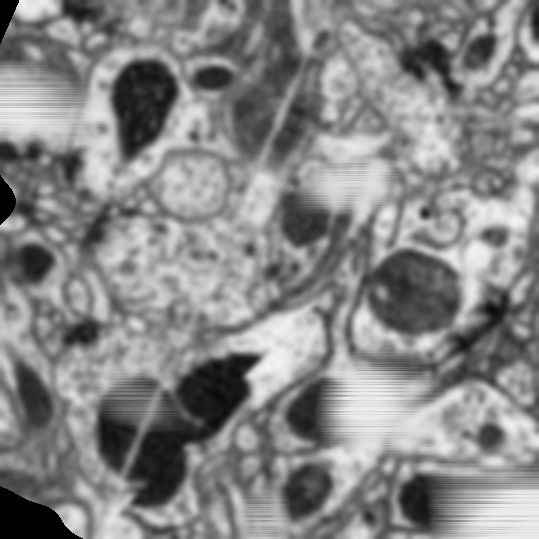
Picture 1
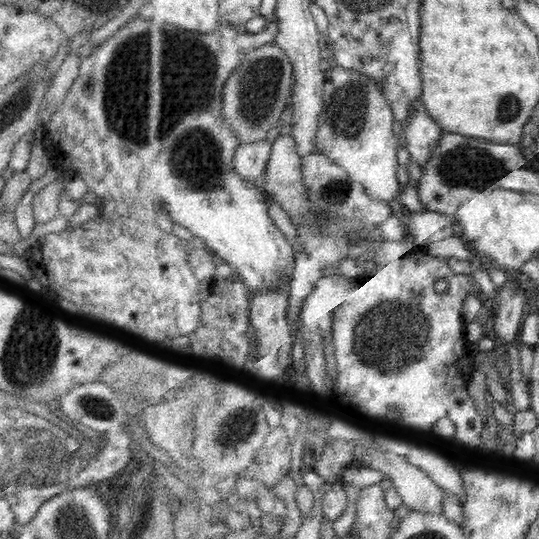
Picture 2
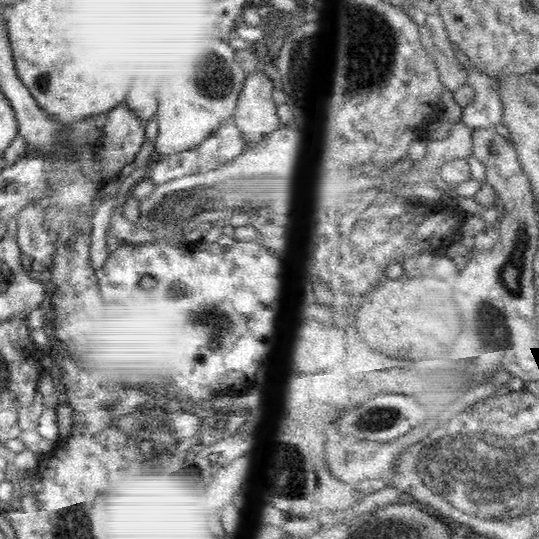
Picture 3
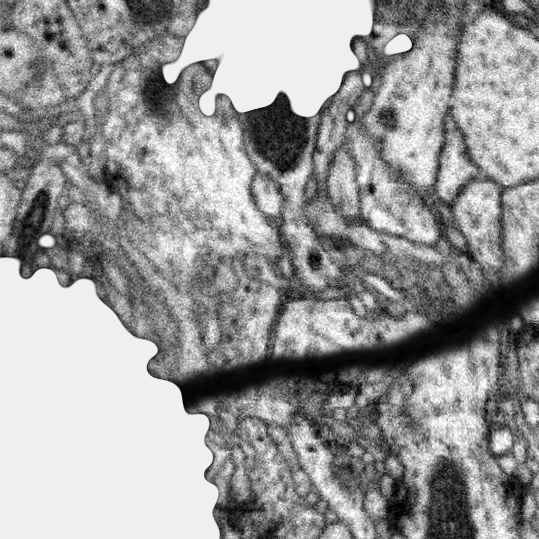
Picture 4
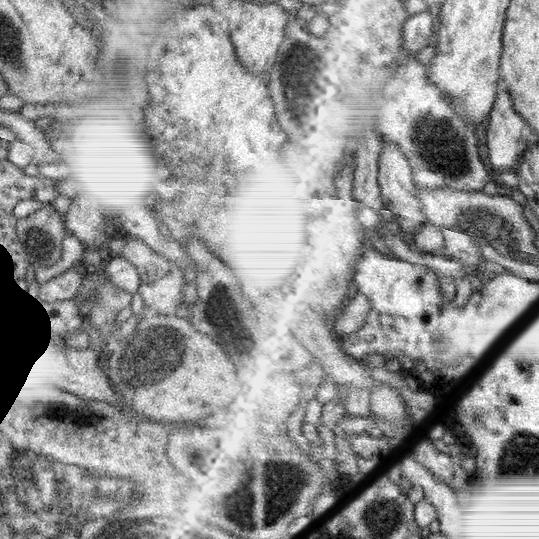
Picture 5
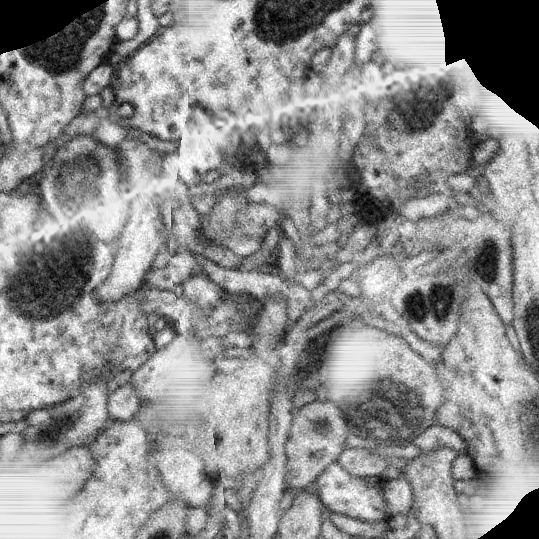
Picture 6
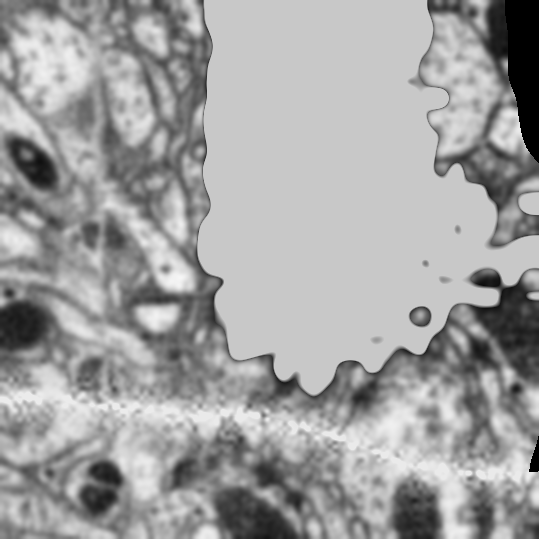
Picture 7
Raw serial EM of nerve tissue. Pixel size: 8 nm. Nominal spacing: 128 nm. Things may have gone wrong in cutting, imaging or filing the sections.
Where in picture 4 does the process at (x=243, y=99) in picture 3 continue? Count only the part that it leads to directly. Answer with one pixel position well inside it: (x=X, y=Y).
(x=345, y=194)

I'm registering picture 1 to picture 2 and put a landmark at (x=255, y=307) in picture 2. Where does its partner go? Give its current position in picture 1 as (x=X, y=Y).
(x=322, y=287)

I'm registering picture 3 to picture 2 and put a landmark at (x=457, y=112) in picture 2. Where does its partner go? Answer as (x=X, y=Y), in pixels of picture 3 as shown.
(x=101, y=88)

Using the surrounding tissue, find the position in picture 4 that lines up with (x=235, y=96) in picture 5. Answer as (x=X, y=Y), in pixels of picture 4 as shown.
(x=199, y=119)

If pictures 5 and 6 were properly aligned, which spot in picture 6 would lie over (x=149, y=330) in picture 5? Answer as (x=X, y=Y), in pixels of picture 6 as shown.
(x=356, y=424)

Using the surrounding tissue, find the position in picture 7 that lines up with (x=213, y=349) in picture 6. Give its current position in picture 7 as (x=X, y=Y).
(x=136, y=270)

